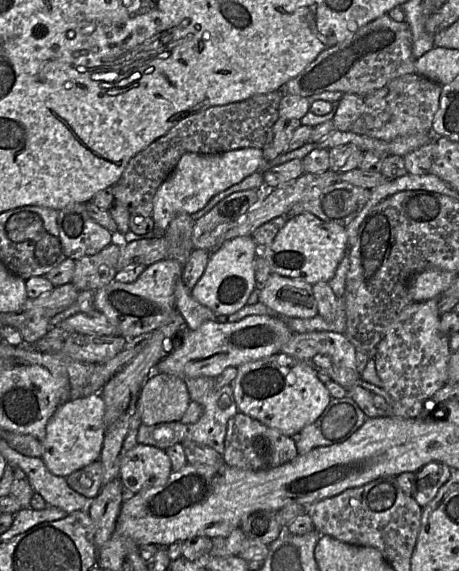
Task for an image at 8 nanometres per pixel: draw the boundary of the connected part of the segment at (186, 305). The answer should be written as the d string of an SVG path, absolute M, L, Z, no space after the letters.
M182 278L177 280L174 288L175 308L183 316L188 329L196 330L206 320L216 320L211 309L197 302L185 286Z

